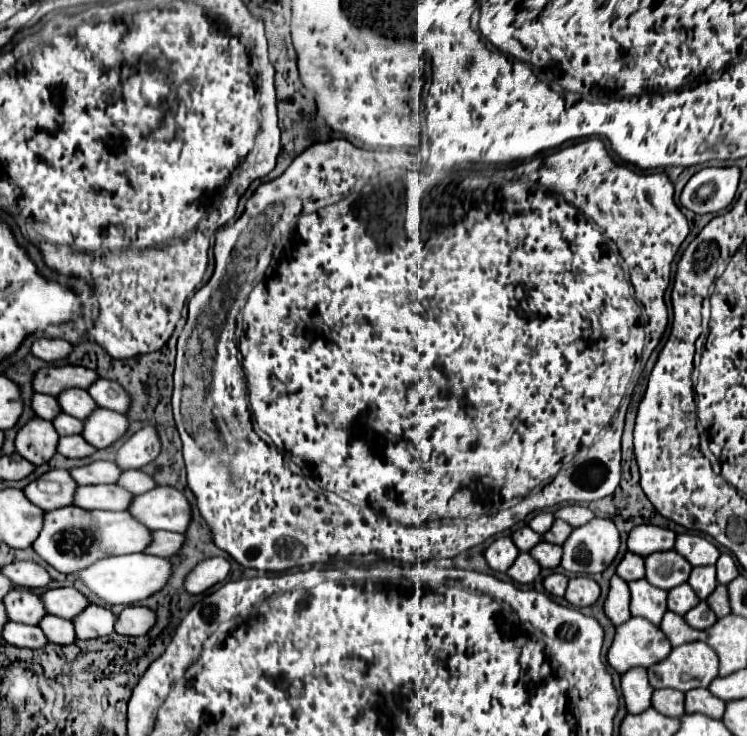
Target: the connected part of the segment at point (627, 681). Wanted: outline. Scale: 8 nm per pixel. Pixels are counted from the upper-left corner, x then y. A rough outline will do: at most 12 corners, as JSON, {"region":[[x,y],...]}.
{"region":[[646,669],[622,675],[622,695],[632,715],[652,707]]}

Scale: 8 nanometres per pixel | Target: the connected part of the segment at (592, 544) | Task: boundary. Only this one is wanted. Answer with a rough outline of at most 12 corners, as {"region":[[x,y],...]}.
{"region":[[612,519],[576,527],[562,545],[566,571],[596,575],[618,555]]}

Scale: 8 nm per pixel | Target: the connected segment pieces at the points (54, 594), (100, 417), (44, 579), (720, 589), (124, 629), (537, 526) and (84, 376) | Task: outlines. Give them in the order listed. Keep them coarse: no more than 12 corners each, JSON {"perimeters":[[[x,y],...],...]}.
{"perimeters":[[[74,587],[42,593],[46,611],[74,619],[90,601]],[[98,407],[82,437],[96,449],[114,445],[128,431],[128,417]],[[16,561],[2,569],[18,587],[42,589],[48,571],[36,561]],[[718,585],[708,605],[718,617],[730,613],[728,587]],[[126,607],[116,633],[140,637],[156,625],[148,607]],[[538,513],[530,521],[536,533],[544,535],[554,523],[552,513]],[[46,367],[34,389],[58,397],[66,389],[88,389],[98,373],[86,367]]]}

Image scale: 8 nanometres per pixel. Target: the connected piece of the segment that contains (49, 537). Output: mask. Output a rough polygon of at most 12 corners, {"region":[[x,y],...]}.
{"region":[[46,511],[32,547],[72,575],[140,553],[152,531],[128,511]]}

